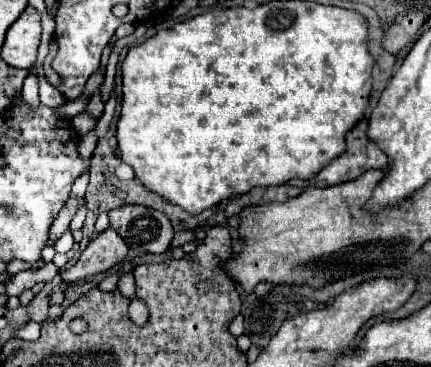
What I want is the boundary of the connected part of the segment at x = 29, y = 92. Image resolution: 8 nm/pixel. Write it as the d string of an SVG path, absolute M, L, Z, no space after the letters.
M30 73L24 81L24 87L22 87L22 101L26 105L30 105L30 109L38 109L40 101L38 101L38 77L36 73Z

